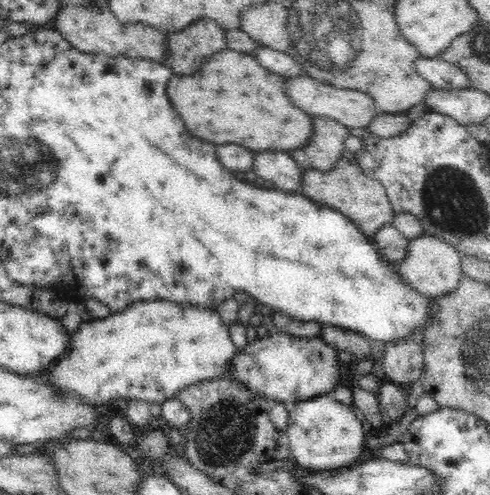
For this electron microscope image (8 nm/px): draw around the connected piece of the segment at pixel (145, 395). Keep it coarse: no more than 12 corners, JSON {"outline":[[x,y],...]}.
{"outline":[[138,301],[85,319],[39,377],[90,404],[222,379],[215,309]]}

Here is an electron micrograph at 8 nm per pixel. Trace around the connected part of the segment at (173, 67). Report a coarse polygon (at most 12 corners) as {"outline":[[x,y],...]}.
{"outline":[[212,20],[166,33],[173,75],[194,76],[226,51],[226,32]]}

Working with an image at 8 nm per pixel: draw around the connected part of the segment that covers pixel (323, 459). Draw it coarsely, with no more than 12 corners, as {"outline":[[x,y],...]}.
{"outline":[[328,393],[291,405],[302,470],[353,467],[364,422]]}

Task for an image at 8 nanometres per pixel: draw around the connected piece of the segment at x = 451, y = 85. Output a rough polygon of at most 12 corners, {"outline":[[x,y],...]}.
{"outline":[[438,58],[413,63],[421,78],[446,91],[472,89],[465,69]]}

